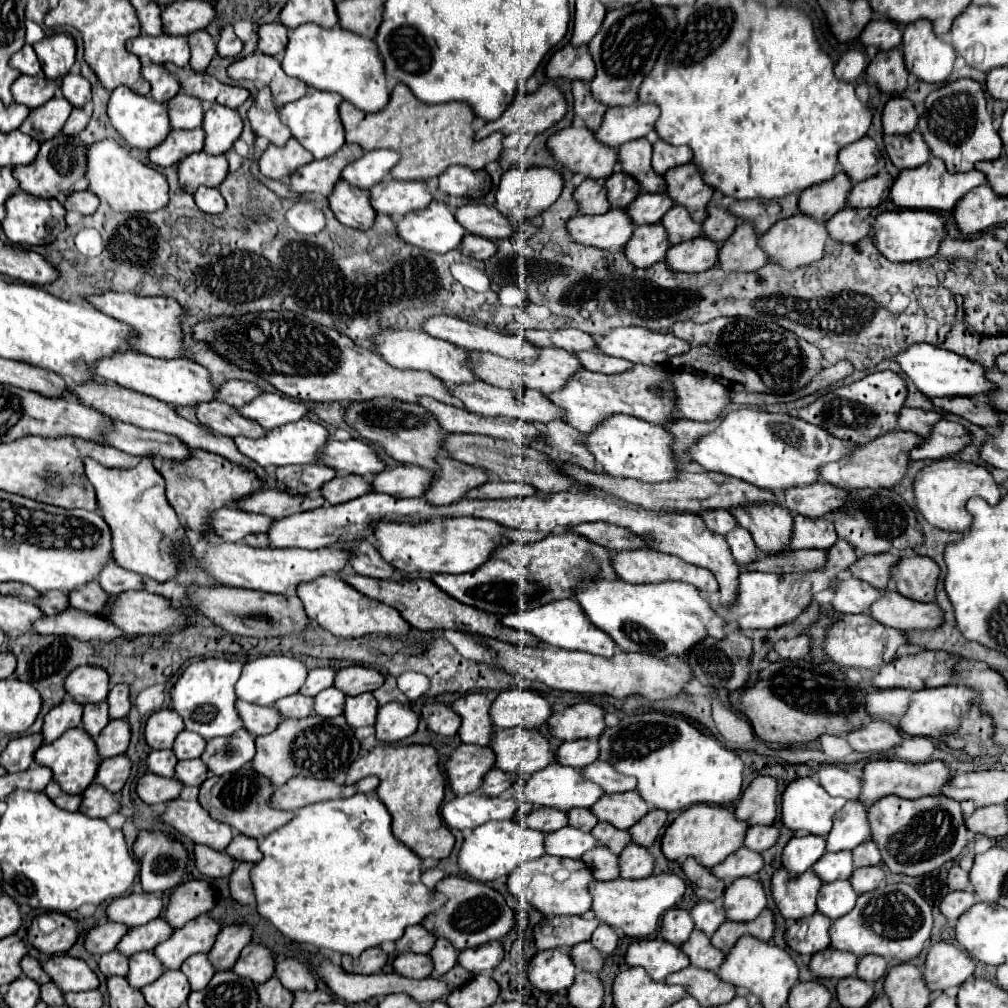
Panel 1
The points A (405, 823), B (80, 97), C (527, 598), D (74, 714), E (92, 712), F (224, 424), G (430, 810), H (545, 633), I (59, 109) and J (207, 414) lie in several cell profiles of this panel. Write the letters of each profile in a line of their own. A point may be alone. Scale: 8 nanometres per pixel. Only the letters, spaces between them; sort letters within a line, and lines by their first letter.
A G
B
C
D
E
F J
H
I

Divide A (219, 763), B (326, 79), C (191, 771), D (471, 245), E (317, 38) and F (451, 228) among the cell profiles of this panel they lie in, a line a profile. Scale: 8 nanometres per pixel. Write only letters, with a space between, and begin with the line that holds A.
A
B E
C
D
F

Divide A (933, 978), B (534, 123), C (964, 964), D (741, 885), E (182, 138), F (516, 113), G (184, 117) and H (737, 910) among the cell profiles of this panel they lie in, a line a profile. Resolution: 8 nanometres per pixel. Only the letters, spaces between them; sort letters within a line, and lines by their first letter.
A C
B F
D H
E
G

